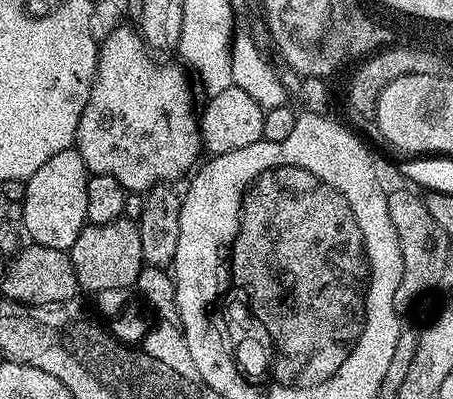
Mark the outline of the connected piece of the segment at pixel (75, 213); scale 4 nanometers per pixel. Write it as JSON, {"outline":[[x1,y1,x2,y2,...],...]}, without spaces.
{"outline":[[73,148,58,152,58,156,50,156,34,176,26,179,22,229,32,237,29,239,35,245,71,251,74,240,78,240,88,222,86,184,89,177,82,156]]}

